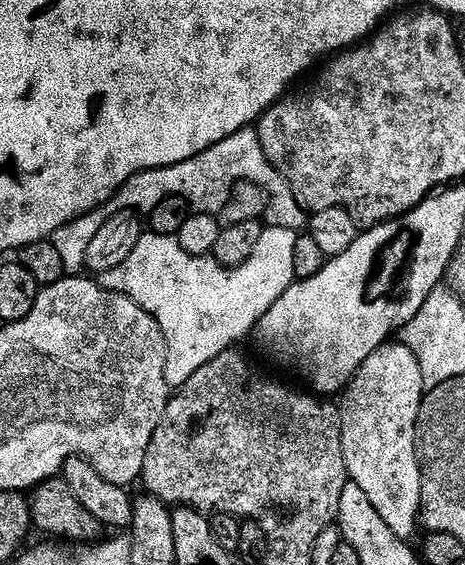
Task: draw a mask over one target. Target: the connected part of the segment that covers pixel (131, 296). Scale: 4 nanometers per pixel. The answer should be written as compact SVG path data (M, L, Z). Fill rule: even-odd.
M267 226L263 231L261 240L257 240L257 248L253 248L253 256L245 260L240 266L225 267L210 256L190 255L181 248L175 236L165 234L152 234L144 232L139 238L137 248L129 252L129 257L117 268L109 268L109 272L98 275L99 285L107 290L117 292L133 304L145 308L153 320L161 328L167 345L167 359L165 360L165 380L168 387L178 388L184 386L197 372L197 368L205 368L209 360L221 356L221 352L240 345L243 337L254 331L255 325L285 296L292 282L296 281L293 272L293 248L297 245L299 234L289 228Z

